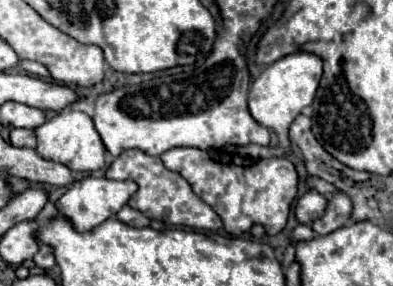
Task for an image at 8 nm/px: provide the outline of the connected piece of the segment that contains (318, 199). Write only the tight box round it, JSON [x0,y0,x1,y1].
[296,190,328,224]

